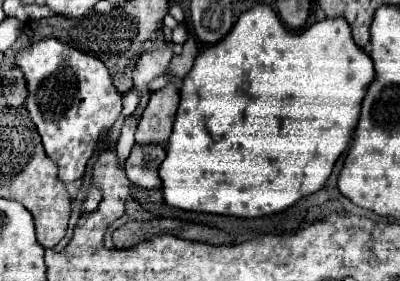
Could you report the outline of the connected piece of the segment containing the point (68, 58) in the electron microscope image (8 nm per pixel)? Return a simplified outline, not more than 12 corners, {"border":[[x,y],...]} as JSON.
{"border":[[54,37],[16,55],[64,183],[122,111],[106,65]]}

